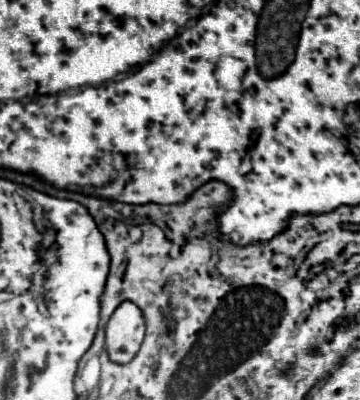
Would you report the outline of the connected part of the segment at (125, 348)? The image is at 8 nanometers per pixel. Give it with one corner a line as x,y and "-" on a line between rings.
124,299
112,313
106,325
106,349
114,363
128,363
140,349
144,339
144,313
142,309

